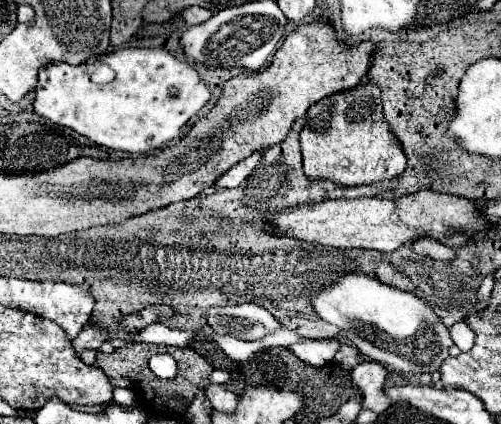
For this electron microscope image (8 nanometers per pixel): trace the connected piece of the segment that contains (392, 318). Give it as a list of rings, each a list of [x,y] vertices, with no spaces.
[[[351,270],[337,278],[337,282],[321,288],[313,294],[311,306],[319,318],[337,326],[363,356],[403,376],[439,370],[453,344],[449,330],[429,302],[417,298],[413,292],[383,284],[361,270]]]

